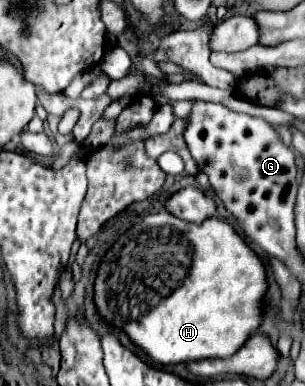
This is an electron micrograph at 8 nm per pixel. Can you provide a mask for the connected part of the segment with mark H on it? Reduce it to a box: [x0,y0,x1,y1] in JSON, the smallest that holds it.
[94,212,270,364]

